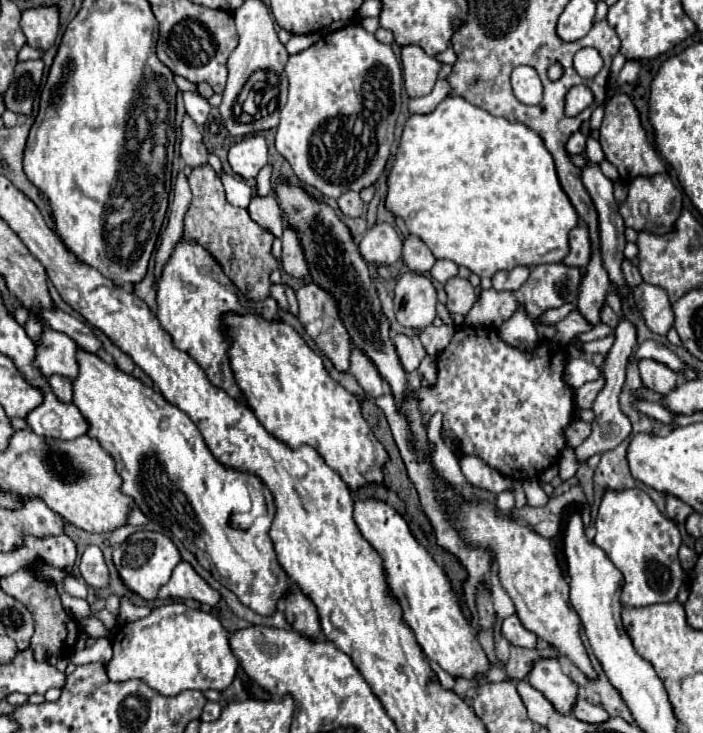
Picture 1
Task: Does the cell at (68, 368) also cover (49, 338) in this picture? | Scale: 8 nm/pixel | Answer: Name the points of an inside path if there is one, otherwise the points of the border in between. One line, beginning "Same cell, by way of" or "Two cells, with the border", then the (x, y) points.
Same cell, by way of (68, 346)

